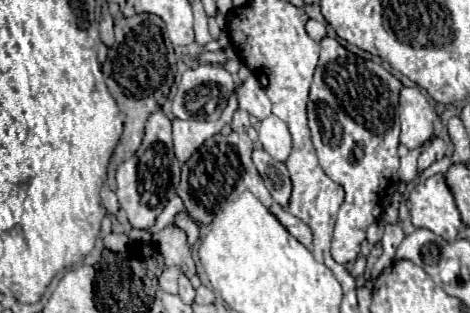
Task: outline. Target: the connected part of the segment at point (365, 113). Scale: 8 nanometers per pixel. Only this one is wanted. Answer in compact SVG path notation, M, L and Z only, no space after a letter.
M328 35L320 41L320 61L314 73L314 81L310 87L310 101L308 101L308 127L312 131L312 143L322 171L332 181L342 185L346 191L344 203L338 211L334 243L332 243L332 257L340 265L352 263L358 257L360 245L366 239L366 227L378 221L382 213L380 195L386 191L392 175L398 171L400 159L396 149L398 149L400 127L396 119L396 107L398 107L400 89L402 83L392 73L388 73L382 65L356 57Z

